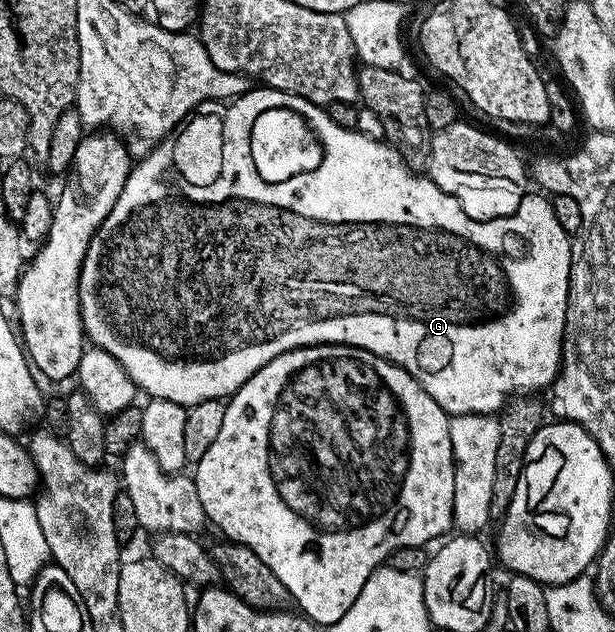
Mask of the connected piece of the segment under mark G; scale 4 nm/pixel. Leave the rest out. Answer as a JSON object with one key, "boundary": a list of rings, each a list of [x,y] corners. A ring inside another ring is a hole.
{"boundary":[[[253,87],[248,93],[241,94],[240,97],[228,101],[204,101],[203,104],[197,106],[181,122],[176,131],[163,138],[147,156],[140,158],[130,168],[127,183],[123,187],[119,199],[115,199],[115,207],[111,207],[111,215],[107,215],[107,219],[103,219],[103,223],[95,231],[95,235],[87,247],[79,275],[81,326],[85,329],[86,338],[96,348],[110,353],[121,364],[123,371],[127,371],[127,375],[142,394],[149,393],[147,395],[150,398],[170,400],[171,403],[186,407],[198,405],[204,401],[219,401],[232,397],[239,387],[243,387],[243,383],[247,383],[247,379],[251,379],[251,375],[255,375],[255,371],[259,371],[264,365],[271,363],[271,359],[275,359],[292,349],[301,349],[305,345],[354,345],[360,349],[371,351],[375,355],[395,363],[400,369],[406,369],[421,384],[423,391],[427,391],[427,395],[431,395],[431,399],[435,399],[435,403],[439,403],[439,407],[443,407],[450,415],[463,413],[493,415],[514,395],[529,395],[534,391],[539,391],[535,389],[548,390],[557,380],[561,367],[561,336],[565,330],[565,316],[569,302],[569,268],[573,262],[570,234],[565,233],[563,227],[559,227],[559,219],[555,219],[555,211],[550,198],[545,195],[540,195],[541,197],[525,195],[516,202],[515,208],[517,210],[510,217],[493,217],[490,221],[476,221],[475,218],[465,214],[467,209],[462,202],[443,192],[428,175],[421,174],[420,177],[419,174],[413,173],[417,171],[406,165],[404,157],[392,145],[375,137],[364,137],[362,133],[357,132],[356,128],[344,129],[343,126],[336,125],[332,120],[336,121],[322,106],[312,105],[307,99],[268,87]],[[300,125],[306,125],[313,133],[300,133],[297,130]]]}

